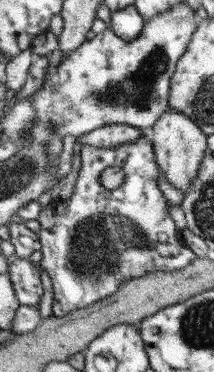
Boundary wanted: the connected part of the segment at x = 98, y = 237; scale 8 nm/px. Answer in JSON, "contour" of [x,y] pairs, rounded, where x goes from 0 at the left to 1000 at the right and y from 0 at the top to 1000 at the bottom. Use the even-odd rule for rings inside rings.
{"contour":[[[659,360],[659,371],[640,371],[631,382],[593,382],[575,390],[556,390],[528,398],[453,395],[425,387],[388,387],[364,403],[379,411],[379,449],[369,470],[350,489],[350,508],[341,524],[308,540],[266,540],[257,551],[238,559],[220,556],[187,575],[187,605],[192,616],[178,626],[187,642],[196,645],[196,680],[192,715],[215,726],[215,734],[234,742],[248,766],[248,823],[243,839],[252,852],[294,855],[318,844],[341,844],[350,836],[374,833],[379,828],[402,828],[411,820],[430,823],[435,817],[467,812],[477,804],[491,804],[528,793],[565,763],[593,753],[612,753],[636,745],[678,742],[720,728],[743,726],[827,726],[836,720],[879,718],[893,710],[893,702],[916,696],[911,680],[864,661],[864,648],[855,648],[855,626],[846,618],[818,610],[818,594],[799,583],[799,567],[790,567],[790,551],[780,551],[780,535],[762,524],[762,513],[743,508],[743,470],[762,468],[748,438],[729,427],[724,398],[715,382],[696,379],[678,363]],[[551,441],[565,449],[565,457],[584,465],[584,484],[575,495],[551,508],[509,511],[481,492],[481,465],[500,457],[500,449],[519,444]]]}

